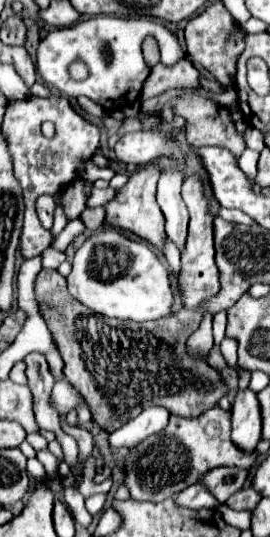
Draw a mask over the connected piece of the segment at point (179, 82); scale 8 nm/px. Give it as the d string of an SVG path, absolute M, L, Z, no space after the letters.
M181 60L171 67L162 67L158 63L152 68L145 80L143 96L147 100L147 98L153 98L157 94L163 94L169 88L199 90L201 88L199 80L201 80L201 74L189 60Z

